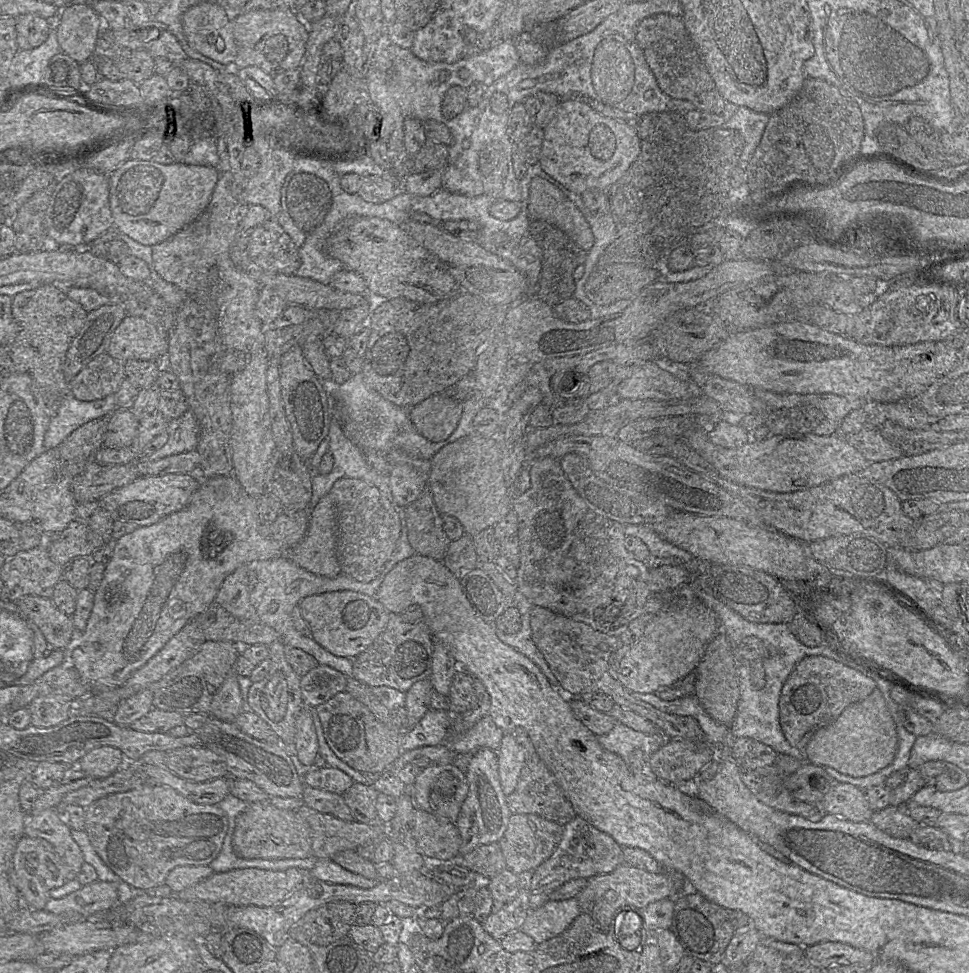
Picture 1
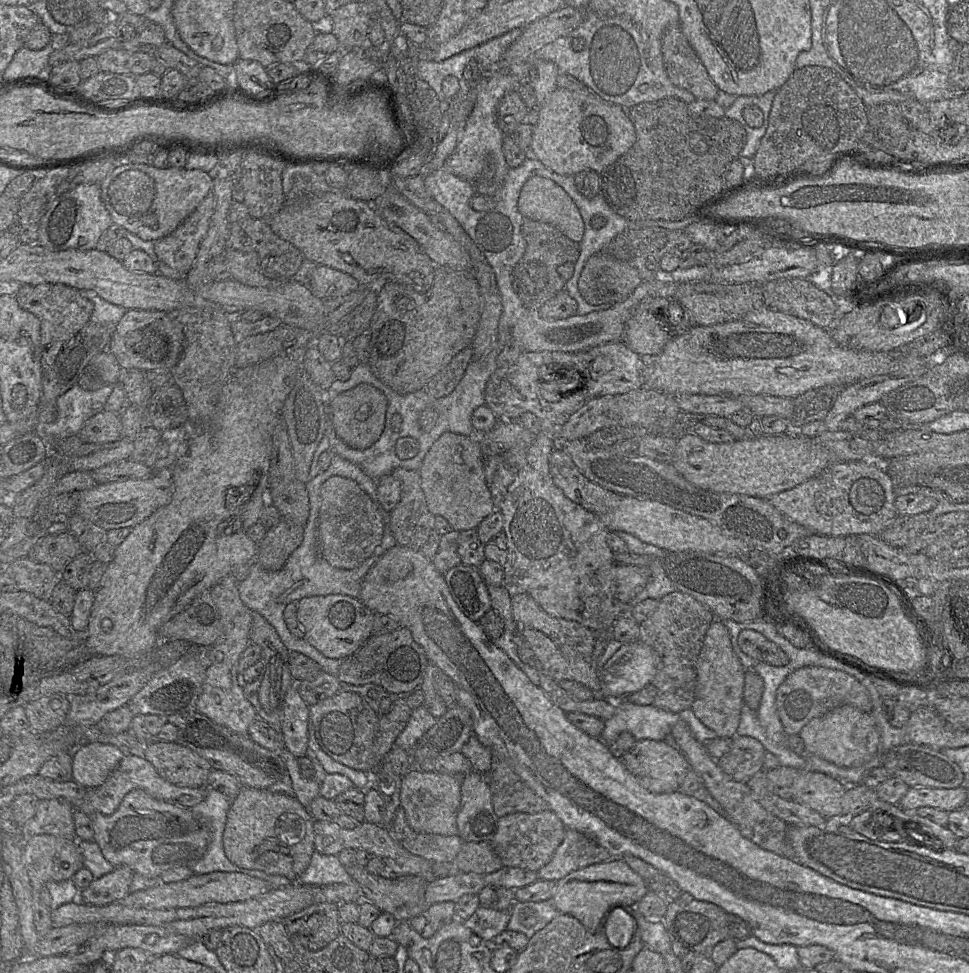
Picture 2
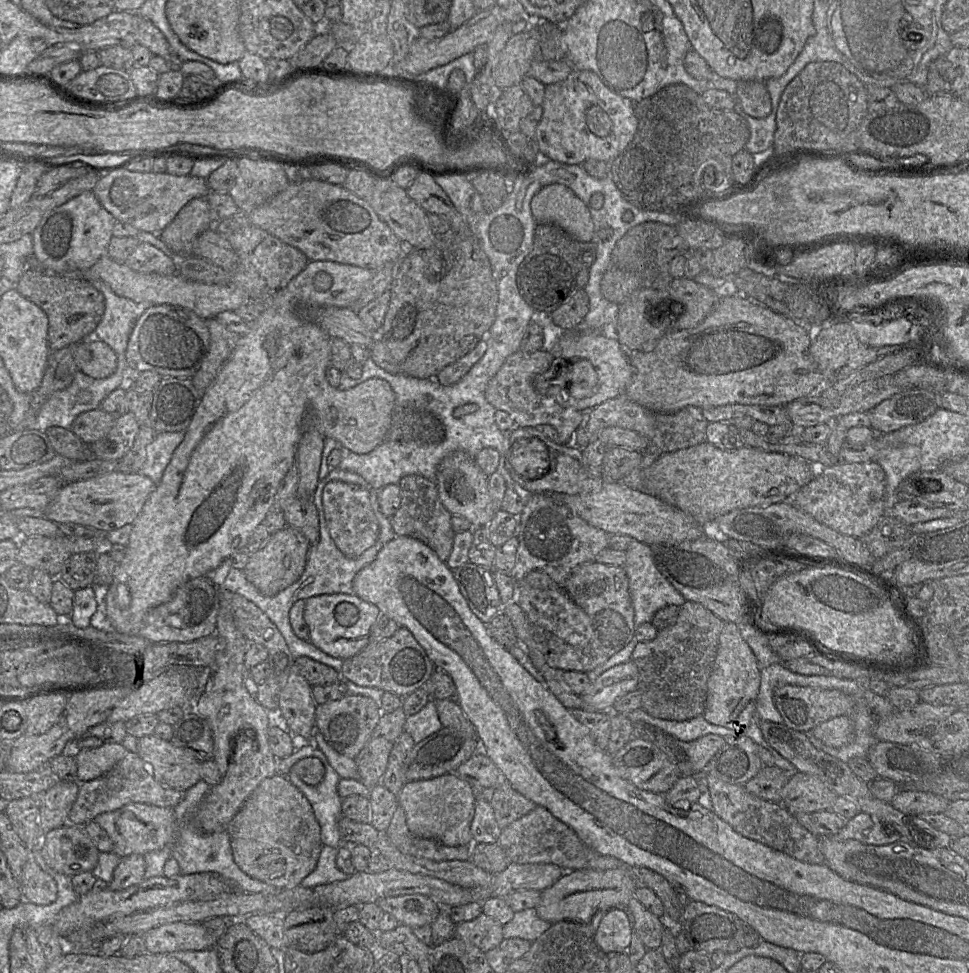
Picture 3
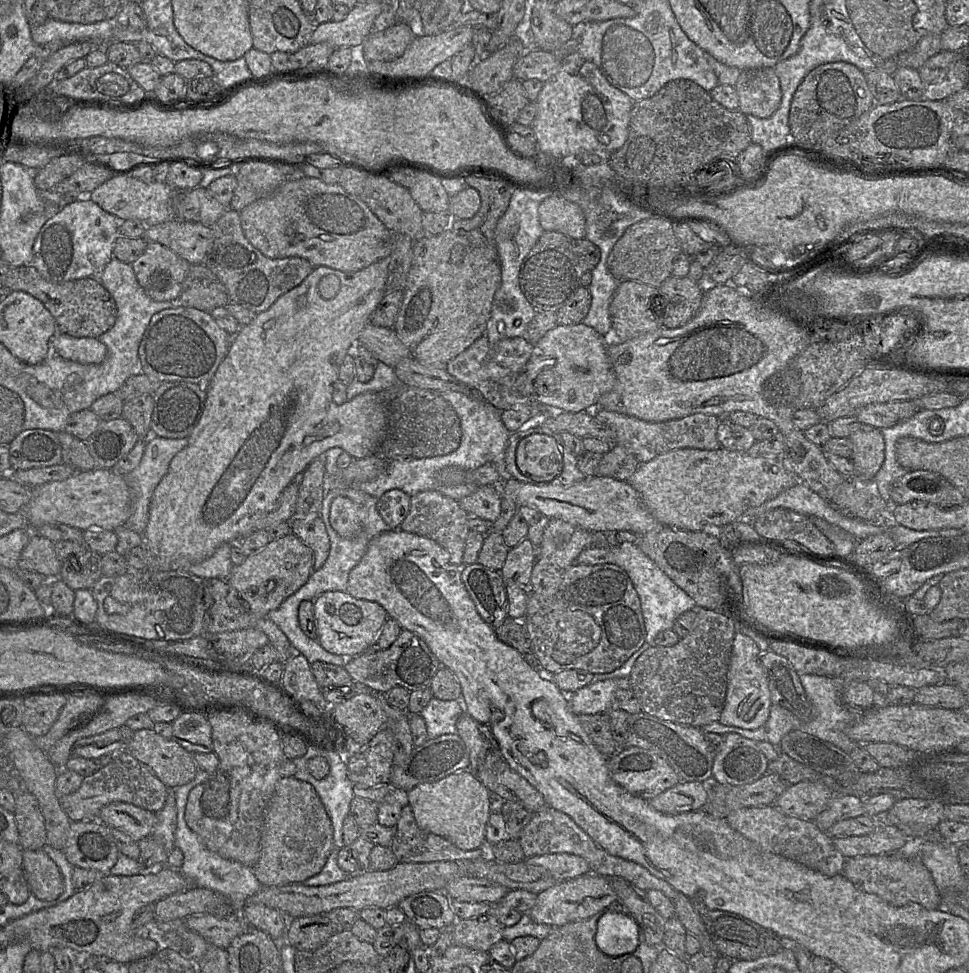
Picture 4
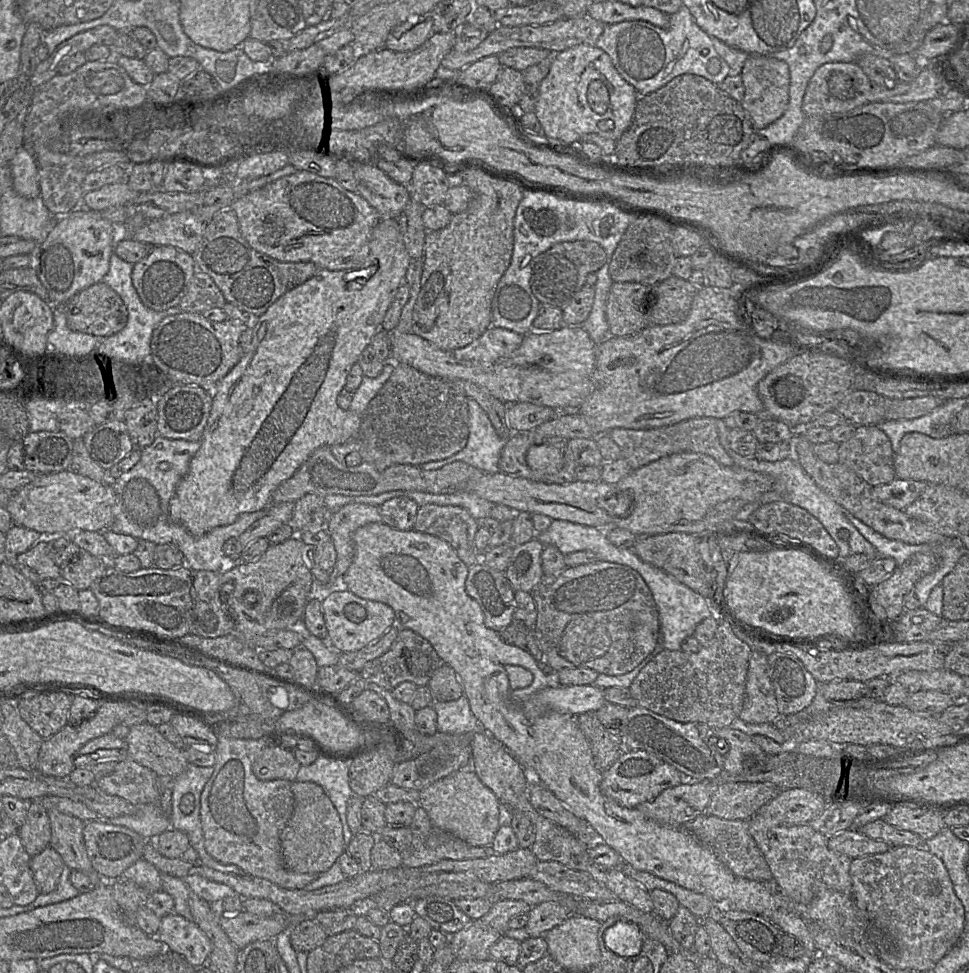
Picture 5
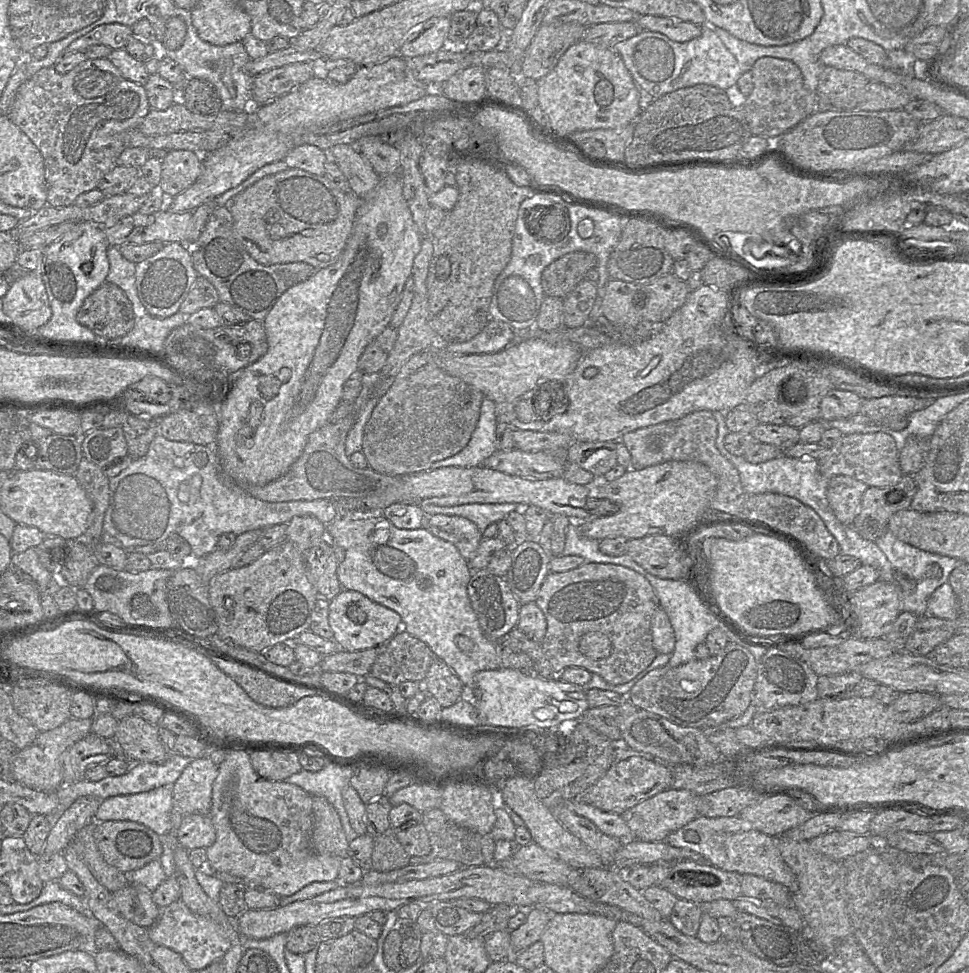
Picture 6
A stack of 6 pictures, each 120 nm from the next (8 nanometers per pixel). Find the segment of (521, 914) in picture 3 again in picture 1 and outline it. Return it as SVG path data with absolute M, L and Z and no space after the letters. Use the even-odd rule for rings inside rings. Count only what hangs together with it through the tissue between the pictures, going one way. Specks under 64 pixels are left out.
M576 897L549 900L539 908L529 908L520 930L538 945L563 933L581 913Z

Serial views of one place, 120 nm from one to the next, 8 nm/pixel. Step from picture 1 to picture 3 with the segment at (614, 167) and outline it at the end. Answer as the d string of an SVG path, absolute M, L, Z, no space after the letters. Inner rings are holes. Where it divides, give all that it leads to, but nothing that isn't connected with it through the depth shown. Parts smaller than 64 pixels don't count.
M574 68L565 80L546 85L542 109L542 119L535 135L540 154L546 159L564 164L582 165L589 159L610 163L630 144L638 128L634 103L614 93L596 73L589 70Z

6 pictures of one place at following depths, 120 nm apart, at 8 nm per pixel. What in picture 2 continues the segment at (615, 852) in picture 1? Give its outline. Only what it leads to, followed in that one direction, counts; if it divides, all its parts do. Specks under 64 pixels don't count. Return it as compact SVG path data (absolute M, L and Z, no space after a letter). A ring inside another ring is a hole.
M566 828L562 843L551 860L538 871L538 878L557 882L574 871L612 859L610 852L592 838Z

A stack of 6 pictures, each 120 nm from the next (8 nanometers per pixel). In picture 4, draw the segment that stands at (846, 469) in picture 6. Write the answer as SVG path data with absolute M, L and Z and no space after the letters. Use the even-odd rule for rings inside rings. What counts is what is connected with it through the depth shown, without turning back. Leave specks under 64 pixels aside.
M860 424L849 439L853 446L850 459L856 474L866 480L873 480L885 458L885 443L880 429L868 424Z

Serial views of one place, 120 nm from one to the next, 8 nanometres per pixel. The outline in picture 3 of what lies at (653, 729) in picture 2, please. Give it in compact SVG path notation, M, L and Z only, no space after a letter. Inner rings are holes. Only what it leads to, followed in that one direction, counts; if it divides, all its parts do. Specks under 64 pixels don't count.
M643 708L623 714L625 714L632 723L639 721L645 722L684 742L696 740L707 734L716 734L723 737L739 735L739 733L732 729L708 722L702 715L688 720L676 721L651 716Z

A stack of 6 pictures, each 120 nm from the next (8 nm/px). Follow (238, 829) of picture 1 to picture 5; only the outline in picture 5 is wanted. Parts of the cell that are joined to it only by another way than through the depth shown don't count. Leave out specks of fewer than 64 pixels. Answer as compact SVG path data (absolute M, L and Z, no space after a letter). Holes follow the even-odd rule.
M292 781L294 811L280 834L281 857L286 869L296 873L326 872L345 851L339 813L323 788L314 782Z

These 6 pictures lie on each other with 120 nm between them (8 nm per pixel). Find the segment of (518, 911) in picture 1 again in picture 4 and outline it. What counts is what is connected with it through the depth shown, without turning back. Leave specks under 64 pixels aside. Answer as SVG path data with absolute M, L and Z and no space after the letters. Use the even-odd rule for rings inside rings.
M492 914L477 918L457 919L451 927L452 943L477 951L488 952L503 939L504 926Z

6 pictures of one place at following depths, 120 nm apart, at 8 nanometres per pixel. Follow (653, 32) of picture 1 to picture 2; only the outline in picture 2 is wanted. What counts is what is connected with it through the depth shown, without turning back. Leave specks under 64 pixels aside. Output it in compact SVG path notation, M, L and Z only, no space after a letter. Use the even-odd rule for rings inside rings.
M680 25L669 27L664 32L661 50L666 73L674 85L689 91L696 99L715 100L719 89L687 41Z

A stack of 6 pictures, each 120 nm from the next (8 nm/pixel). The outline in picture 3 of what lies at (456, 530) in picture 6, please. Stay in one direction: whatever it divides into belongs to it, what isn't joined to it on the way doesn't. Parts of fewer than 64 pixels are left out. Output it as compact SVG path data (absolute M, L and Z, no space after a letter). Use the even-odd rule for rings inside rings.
M408 475L400 480L399 486L401 506L390 518L395 535L420 540L429 546L441 561L446 562L452 552L456 533L451 525L452 514L442 504L436 483L422 476Z

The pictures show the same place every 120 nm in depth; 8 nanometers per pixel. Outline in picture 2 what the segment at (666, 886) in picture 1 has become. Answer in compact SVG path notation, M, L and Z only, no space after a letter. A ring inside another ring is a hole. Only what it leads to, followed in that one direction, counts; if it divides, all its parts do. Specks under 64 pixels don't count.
M621 858L590 865L557 881L551 899L560 914L577 918L591 931L601 929L610 911L617 906L636 906L649 888L645 880Z

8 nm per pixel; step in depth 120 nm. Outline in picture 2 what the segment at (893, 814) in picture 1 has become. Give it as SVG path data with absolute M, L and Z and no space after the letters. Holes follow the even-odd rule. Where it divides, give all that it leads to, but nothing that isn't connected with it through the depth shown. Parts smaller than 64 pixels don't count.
M866 810L852 817L849 827L859 834L882 842L901 842L907 840L893 828L892 817L883 811Z

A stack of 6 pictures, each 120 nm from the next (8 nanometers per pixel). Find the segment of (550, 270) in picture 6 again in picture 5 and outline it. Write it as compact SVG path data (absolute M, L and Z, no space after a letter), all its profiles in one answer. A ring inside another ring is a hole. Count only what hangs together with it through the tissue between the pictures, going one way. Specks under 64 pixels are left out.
M577 240L560 242L535 258L530 279L533 295L541 305L563 308L585 284L590 273L596 273L606 262L605 250L596 242Z

